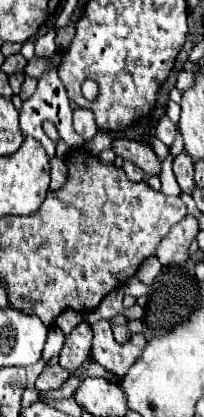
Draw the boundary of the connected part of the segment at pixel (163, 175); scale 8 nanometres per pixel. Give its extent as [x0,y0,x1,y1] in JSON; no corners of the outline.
[159,154,181,196]

